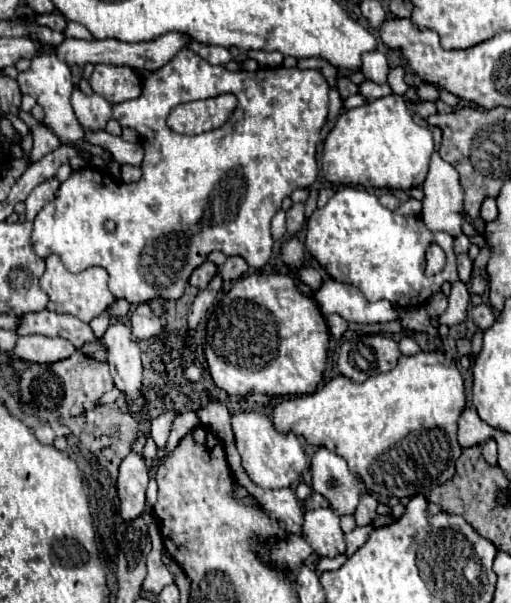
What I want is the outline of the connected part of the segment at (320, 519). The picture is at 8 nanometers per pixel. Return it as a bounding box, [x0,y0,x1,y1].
[302,509,346,557]

